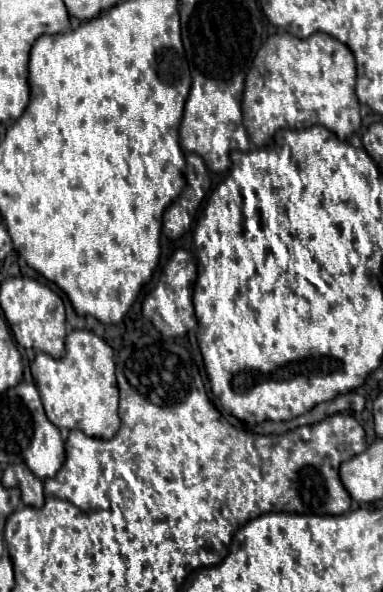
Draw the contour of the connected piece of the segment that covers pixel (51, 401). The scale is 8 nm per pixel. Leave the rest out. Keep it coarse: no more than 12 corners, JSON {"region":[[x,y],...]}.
{"region":[[86,329],[32,377],[56,427],[120,429],[114,351]]}

